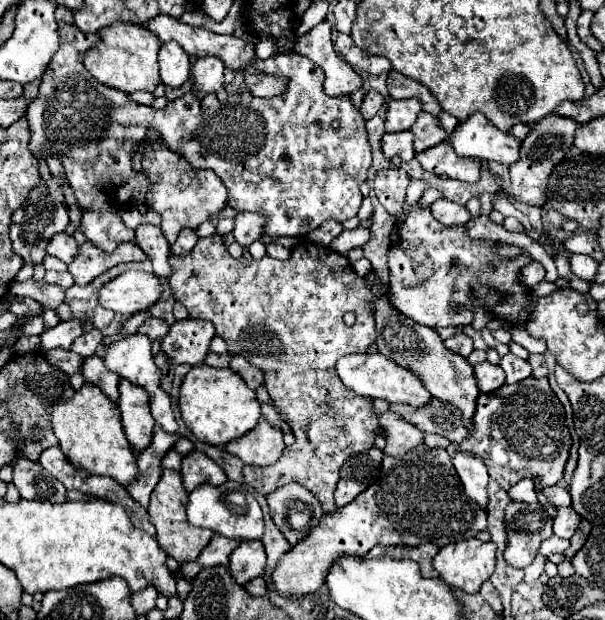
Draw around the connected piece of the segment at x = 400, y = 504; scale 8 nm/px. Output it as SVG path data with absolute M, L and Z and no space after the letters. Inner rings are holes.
M425 444L409 450L405 456L385 456L381 466L381 478L371 484L353 504L347 504L343 508L337 508L335 512L323 514L315 530L303 538L297 548L291 548L281 562L277 564L273 572L273 584L279 592L289 594L291 598L301 598L305 594L311 594L319 590L325 584L325 576L329 574L329 568L341 558L341 556L357 556L363 558L375 544L403 544L403 546L419 546L425 542L447 546L457 540L473 538L477 532L487 528L487 512L469 500L461 488L461 480L451 464L451 456L443 448L429 448Z

